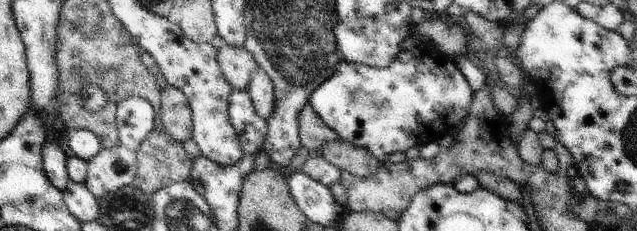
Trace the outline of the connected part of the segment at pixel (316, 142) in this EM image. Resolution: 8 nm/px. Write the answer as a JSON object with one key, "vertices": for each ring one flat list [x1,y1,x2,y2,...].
{"vertices":[[309,103,299,113,299,135,300,145,311,155,320,155,323,143,340,140,337,133,319,119]]}

